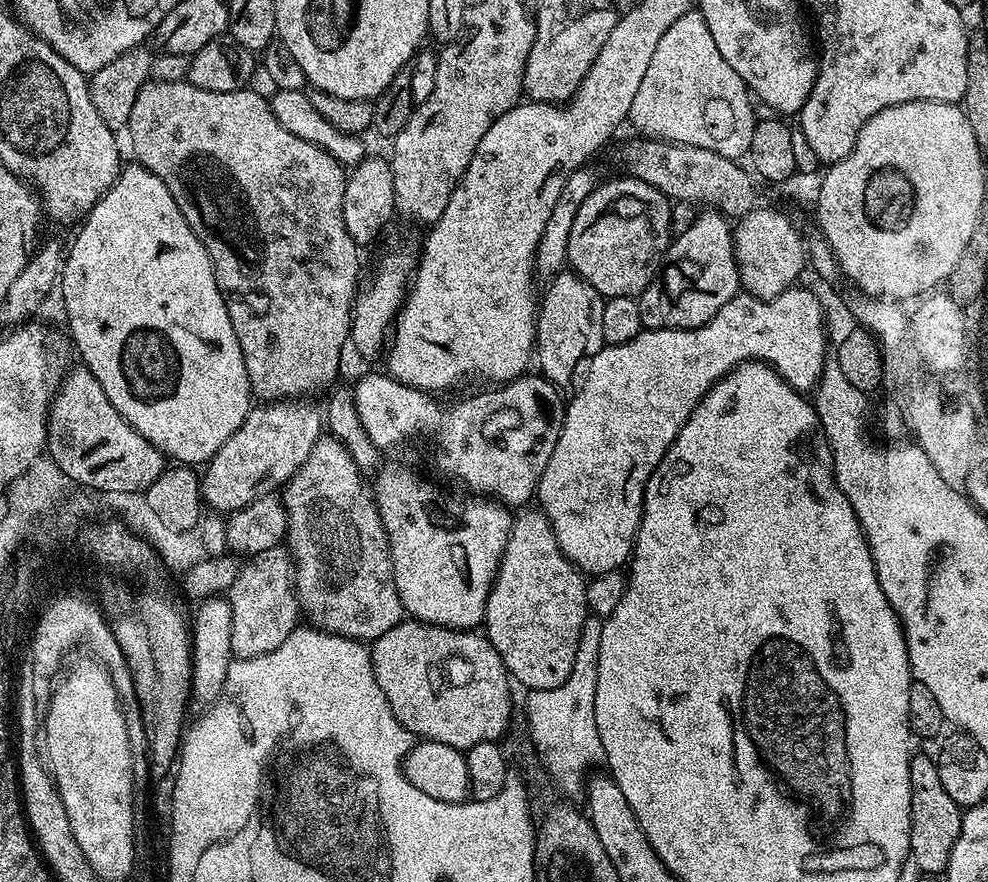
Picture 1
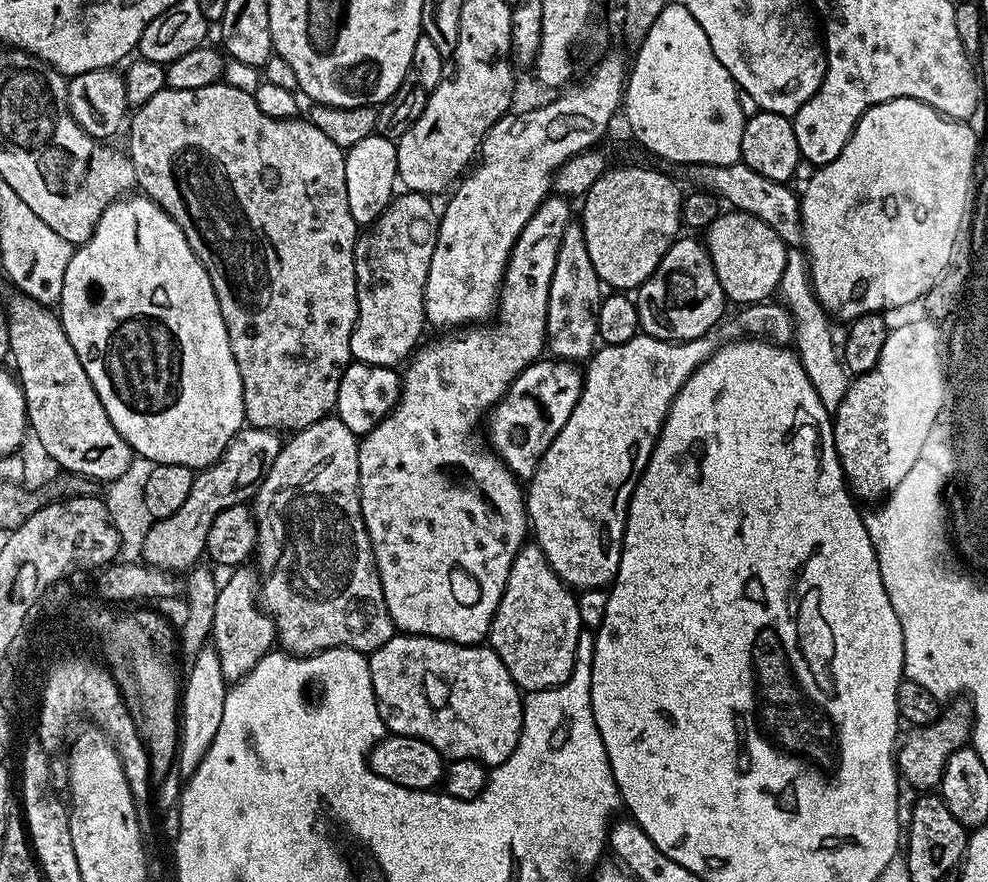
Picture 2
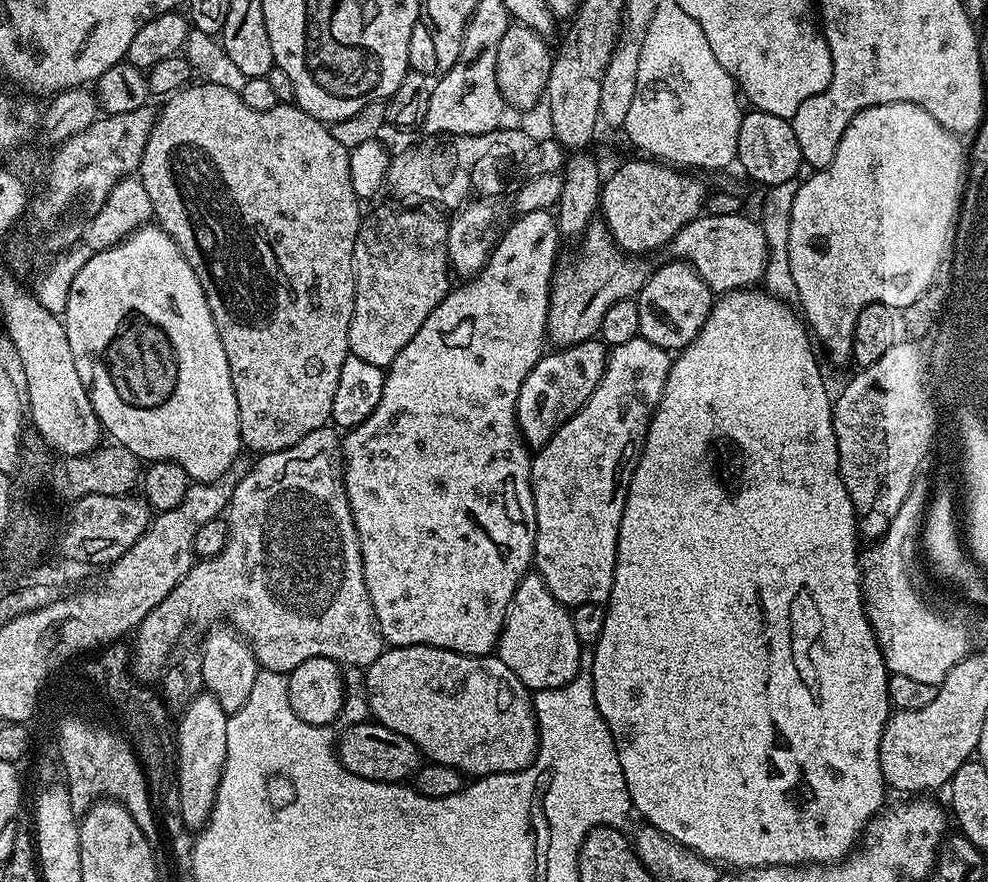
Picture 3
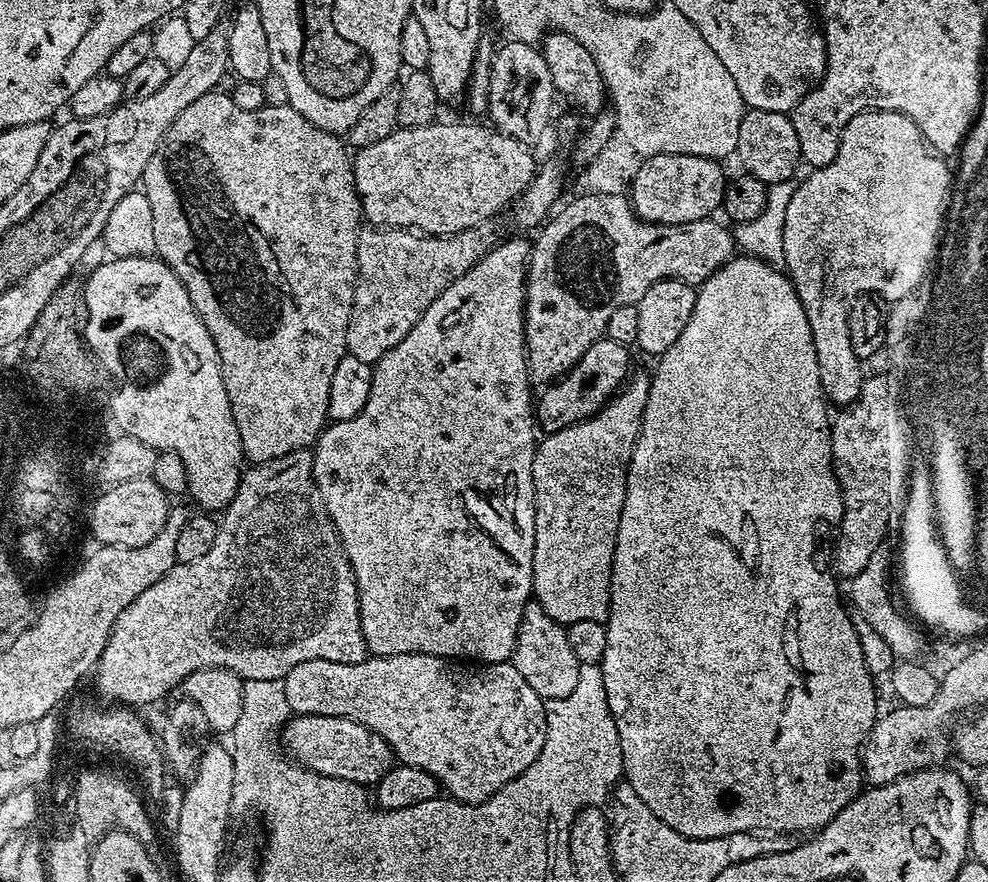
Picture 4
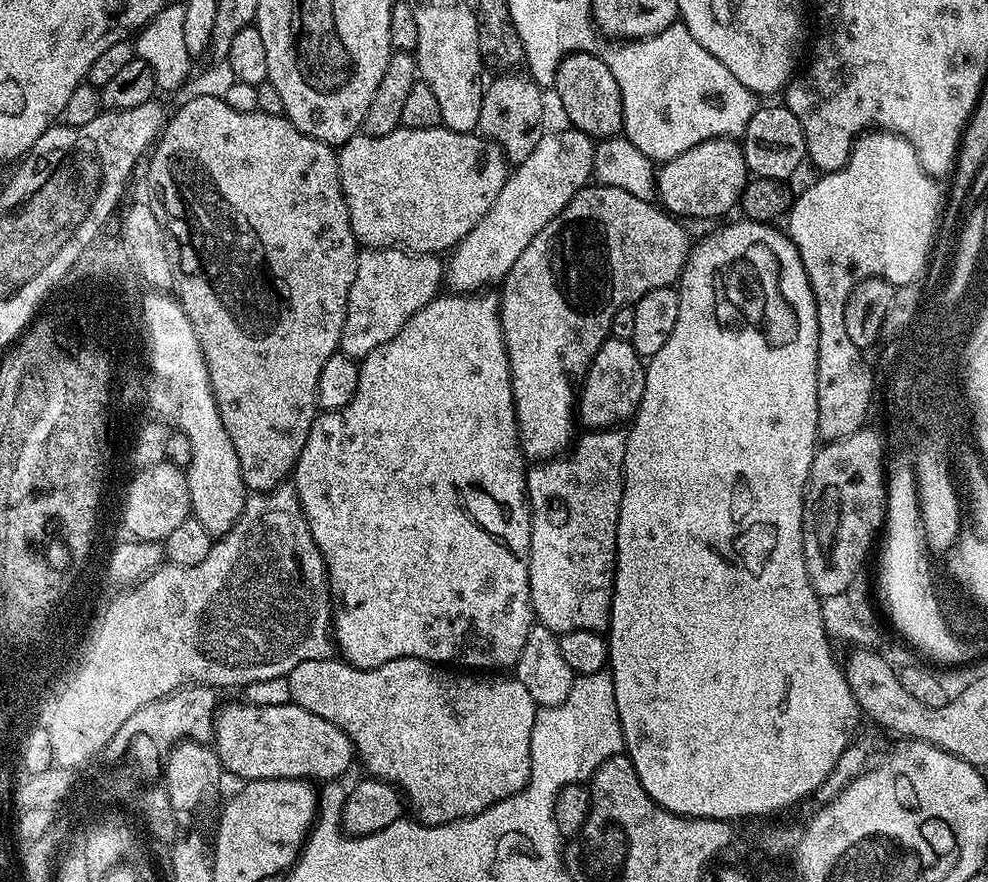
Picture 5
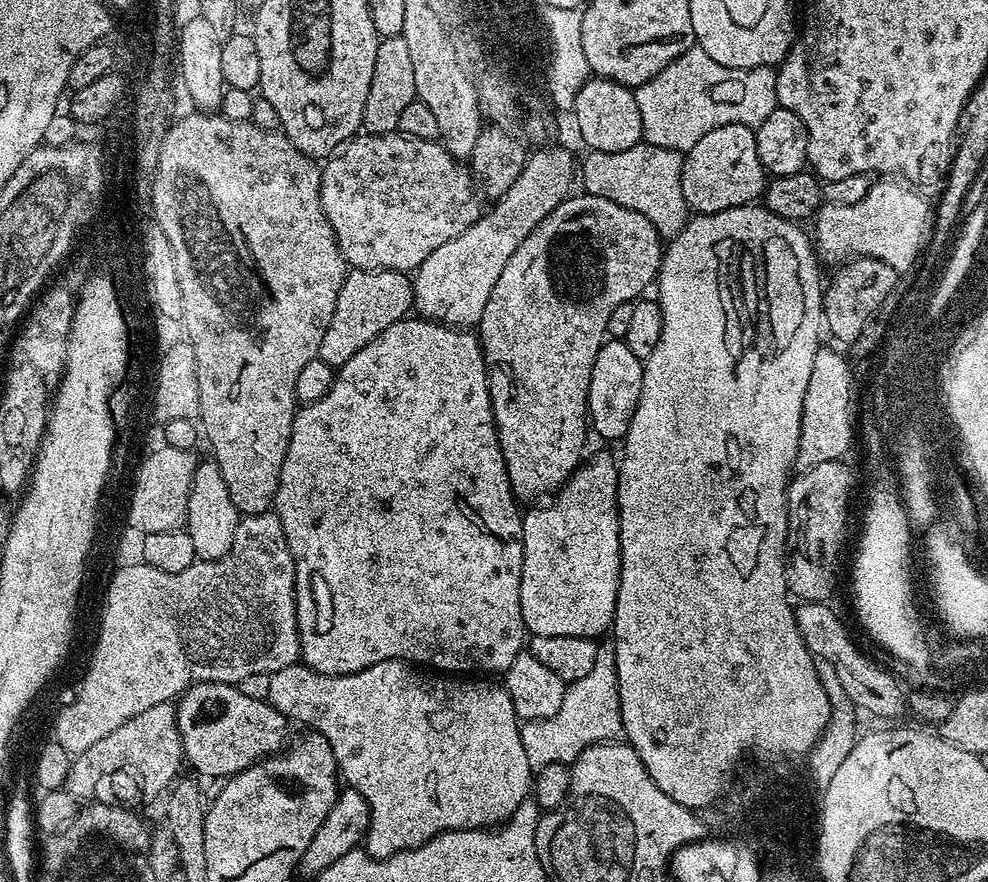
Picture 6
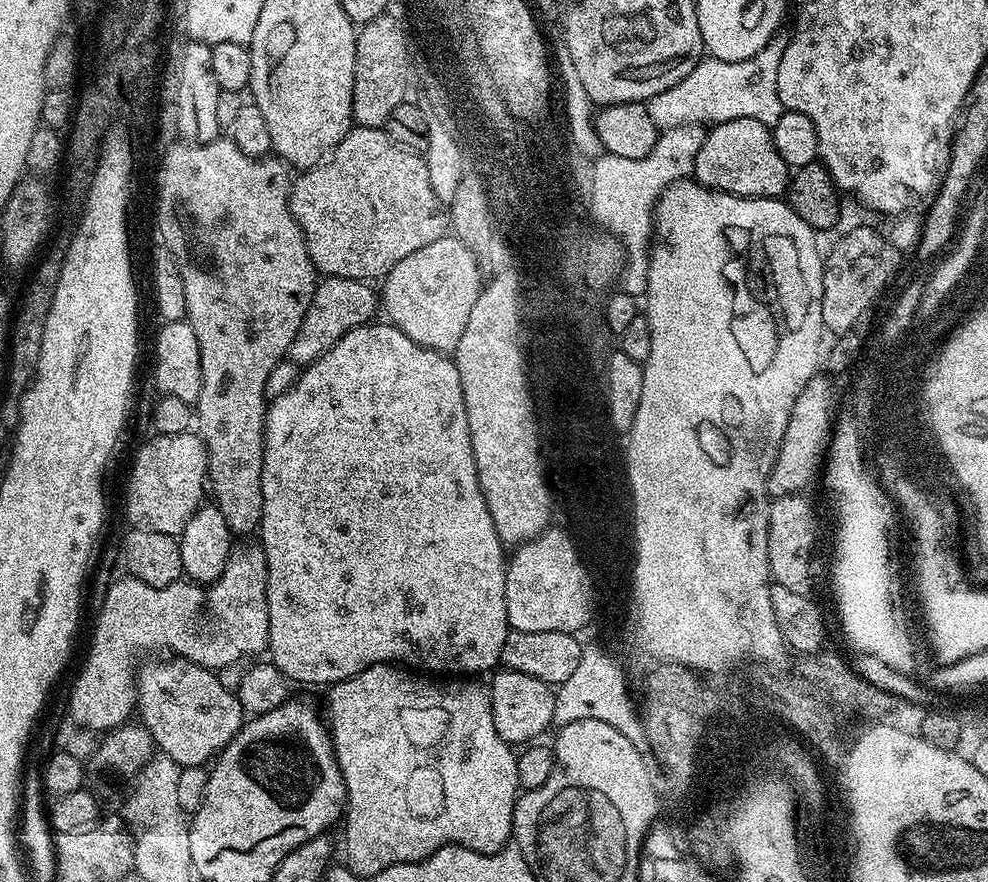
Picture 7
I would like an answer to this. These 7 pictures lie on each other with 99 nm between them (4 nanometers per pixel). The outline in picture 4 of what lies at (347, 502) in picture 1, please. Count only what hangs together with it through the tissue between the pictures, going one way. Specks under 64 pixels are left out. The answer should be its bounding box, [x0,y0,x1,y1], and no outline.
[94,448,369,706]

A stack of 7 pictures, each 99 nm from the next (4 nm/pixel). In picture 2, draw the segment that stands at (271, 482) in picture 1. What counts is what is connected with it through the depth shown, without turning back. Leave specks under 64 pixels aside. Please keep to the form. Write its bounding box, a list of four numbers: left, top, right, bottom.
[143,428,281,574]

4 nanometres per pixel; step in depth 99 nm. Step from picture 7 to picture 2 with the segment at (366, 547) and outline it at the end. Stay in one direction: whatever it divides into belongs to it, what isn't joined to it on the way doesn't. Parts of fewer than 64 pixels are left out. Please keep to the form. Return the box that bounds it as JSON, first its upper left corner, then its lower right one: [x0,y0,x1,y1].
[358,194,574,644]

